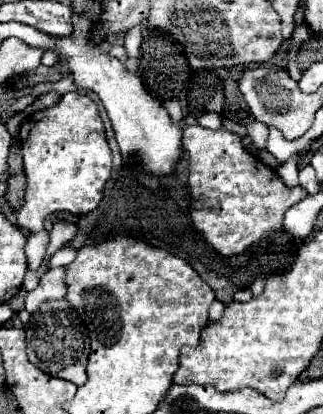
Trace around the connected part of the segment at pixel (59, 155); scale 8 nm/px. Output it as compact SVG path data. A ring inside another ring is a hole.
M67 92L45 112L33 112L21 124L21 146L27 194L23 208L17 212L17 224L23 230L29 230L25 252L29 270L37 270L43 260L43 244L50 241L50 235L44 229L45 218L57 212L83 216L97 208L111 174L111 150L97 104L81 92Z

